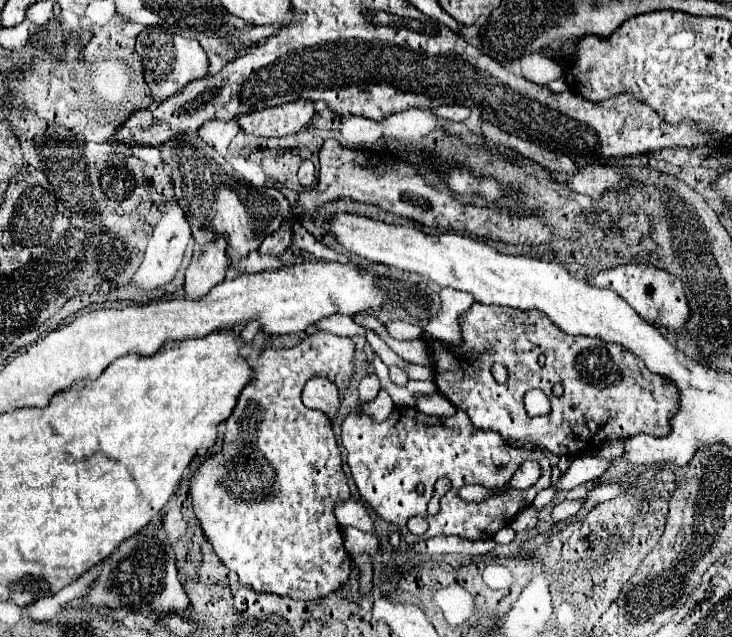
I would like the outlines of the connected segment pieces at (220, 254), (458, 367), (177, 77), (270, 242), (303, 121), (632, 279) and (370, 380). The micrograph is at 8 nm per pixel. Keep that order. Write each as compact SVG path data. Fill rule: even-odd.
M219 238L193 254L193 260L185 272L185 292L189 298L199 298L225 280L225 268L229 262L225 250L227 242Z
M475 302L463 316L459 316L463 346L449 344L443 340L427 338L427 348L433 356L435 384L437 390L459 410L463 410L475 428L495 430L503 440L517 440L523 444L533 444L539 450L547 450L555 456L577 458L581 454L599 450L605 442L613 438L629 438L639 432L661 438L669 434L669 418L677 410L677 388L673 382L651 374L647 366L635 364L635 356L619 348L619 344L607 344L599 338L569 336L559 330L545 314L539 310L515 310L505 306L485 306ZM503 364L509 372L505 384L497 384L491 376L491 366ZM539 388L547 394L551 402L551 412L547 416L531 418L523 408L523 396L527 390Z
M153 26L145 28L137 36L137 52L143 58L145 82L149 84L151 96L157 104L183 90L191 80L209 76L209 60L205 50L199 46L199 42L187 40L179 34L171 34L163 28L153 28Z
M285 222L279 232L267 236L267 238L261 242L259 252L261 252L261 254L269 254L269 256L279 256L279 254L283 254L289 246L291 246L291 228L289 228L289 224Z
M301 98L293 104L243 114L237 118L237 122L245 132L253 136L287 136L307 128L313 118L315 118L313 102Z
M647 264L617 266L613 270L605 270L605 272L591 276L589 284L615 290L621 298L627 298L627 302L637 310L637 314L641 314L641 318L645 318L647 322L657 324L661 328L681 330L681 328L685 328L685 322L689 320L691 310L689 310L681 280L655 266L647 266Z
M375 374L365 376L365 378L361 380L361 384L359 384L359 404L371 402L371 400L377 396L379 388L381 388L381 386L379 386L379 378L377 378Z

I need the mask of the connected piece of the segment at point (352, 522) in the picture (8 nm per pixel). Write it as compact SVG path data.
M347 498L343 502L337 502L335 518L341 526L353 526L363 532L375 532L375 526L367 514L367 508L355 498Z

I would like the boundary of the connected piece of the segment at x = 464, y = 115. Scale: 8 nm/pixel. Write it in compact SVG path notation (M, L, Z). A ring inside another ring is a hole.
M439 106L437 108L437 116L451 120L451 122L463 122L469 118L469 114L471 114L471 110L465 106Z

